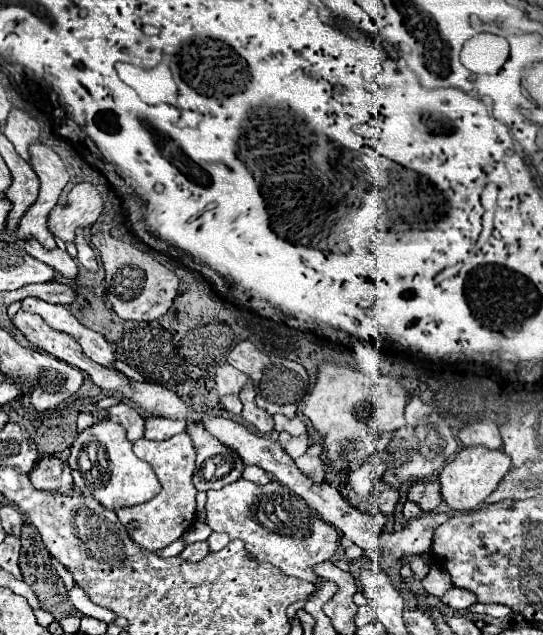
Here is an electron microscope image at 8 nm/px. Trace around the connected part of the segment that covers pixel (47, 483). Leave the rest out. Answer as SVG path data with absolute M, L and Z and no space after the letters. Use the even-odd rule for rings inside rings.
M53 458L41 460L31 470L29 478L31 478L31 484L35 488L41 488L41 490L65 490L65 492L69 492L69 488L73 486L69 464L63 460L53 460Z

